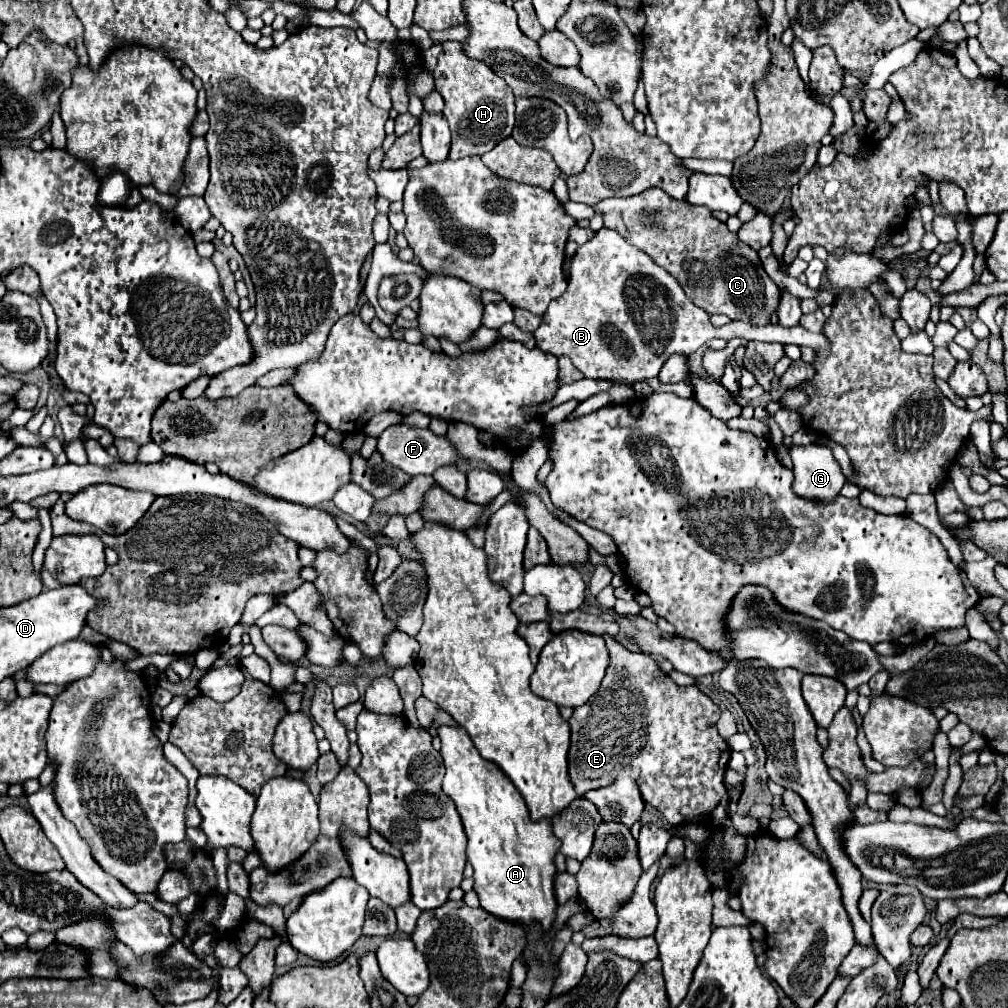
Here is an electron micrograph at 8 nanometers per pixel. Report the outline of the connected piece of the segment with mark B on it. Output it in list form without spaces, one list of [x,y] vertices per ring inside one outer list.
[[[603,227],[597,231],[597,235],[581,245],[577,249],[577,255],[573,257],[571,263],[571,277],[569,277],[569,287],[567,291],[551,301],[543,315],[541,327],[533,333],[537,347],[543,351],[549,351],[555,357],[567,355],[573,365],[587,377],[587,379],[605,379],[613,383],[625,383],[633,385],[639,381],[647,381],[659,375],[663,363],[671,355],[691,355],[695,353],[701,345],[705,345],[709,339],[719,337],[725,341],[731,341],[735,337],[741,339],[755,339],[755,341],[777,341],[781,345],[793,343],[793,345],[807,345],[811,349],[827,347],[827,341],[821,333],[811,333],[805,331],[801,325],[795,327],[783,327],[783,325],[751,325],[743,321],[731,321],[727,327],[713,327],[709,321],[709,315],[693,305],[689,297],[685,297],[681,285],[665,271],[661,269],[655,261],[649,259],[641,249],[633,247],[617,231],[611,231]]]

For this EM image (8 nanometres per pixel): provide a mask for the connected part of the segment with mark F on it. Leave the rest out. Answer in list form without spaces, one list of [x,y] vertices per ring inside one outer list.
[[[405,423],[385,429],[383,435],[379,437],[377,451],[381,453],[385,463],[401,469],[403,473],[409,473],[411,477],[413,475],[431,475],[441,465],[449,465],[449,463],[459,465],[459,459],[457,459],[453,447],[449,445],[447,437],[437,437],[429,429],[413,429]]]

